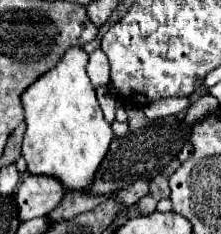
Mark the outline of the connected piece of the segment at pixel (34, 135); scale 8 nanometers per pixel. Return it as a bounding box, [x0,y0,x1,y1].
[21,47,113,191]

